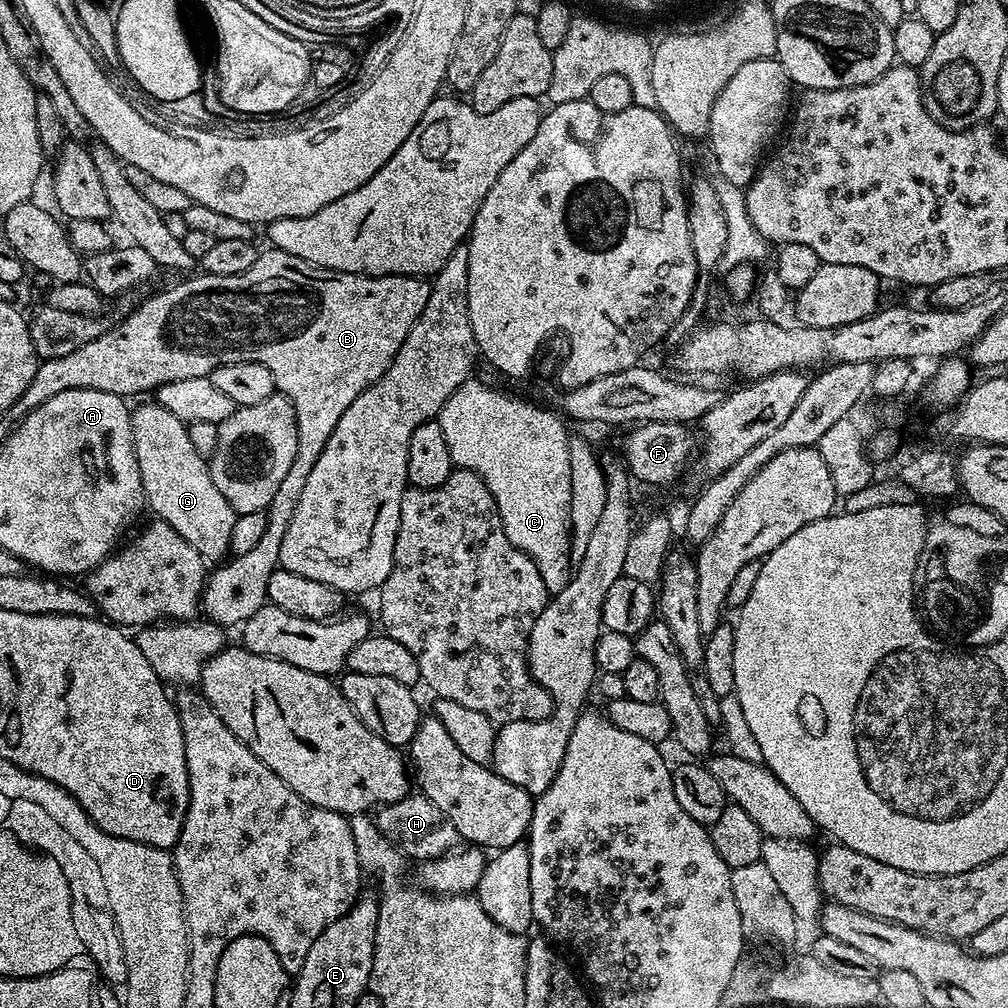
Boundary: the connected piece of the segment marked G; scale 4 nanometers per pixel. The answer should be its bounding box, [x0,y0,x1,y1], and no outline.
[131,402,238,562]

